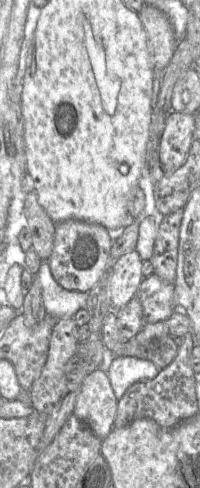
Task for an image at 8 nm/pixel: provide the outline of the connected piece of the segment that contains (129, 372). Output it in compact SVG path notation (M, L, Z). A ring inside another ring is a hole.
M115 356L108 371L112 389L118 401L136 382L152 380L160 369L151 361L132 356Z

